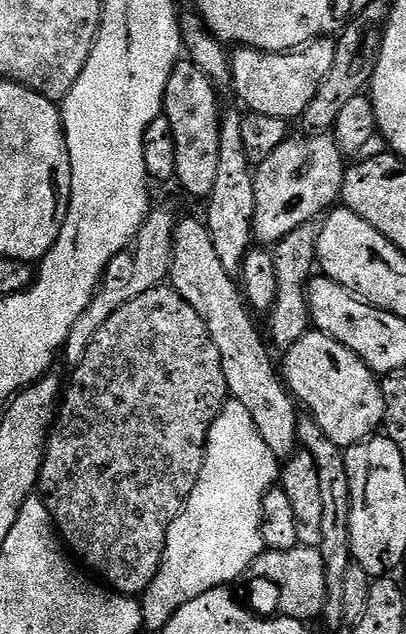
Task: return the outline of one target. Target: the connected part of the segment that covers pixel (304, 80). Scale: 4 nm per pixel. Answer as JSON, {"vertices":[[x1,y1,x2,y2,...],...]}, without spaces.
{"vertices":[[325,36,309,42,303,52,271,54,268,50,236,48,231,51,231,89,248,105,253,114,278,116,289,120,299,119,318,96,330,68,334,68,336,38]]}

